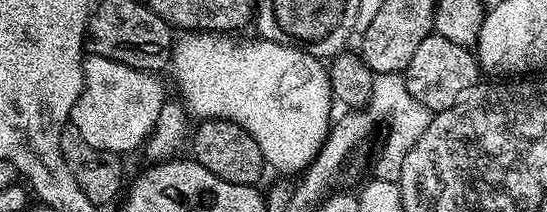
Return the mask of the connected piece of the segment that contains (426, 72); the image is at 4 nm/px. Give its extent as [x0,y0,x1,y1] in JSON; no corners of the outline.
[405,34,480,113]

